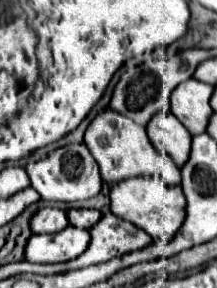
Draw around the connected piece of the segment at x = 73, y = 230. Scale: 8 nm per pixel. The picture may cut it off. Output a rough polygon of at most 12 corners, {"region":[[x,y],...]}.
{"region":[[86,229],[32,235],[26,259],[60,263],[78,257],[90,241]]}

